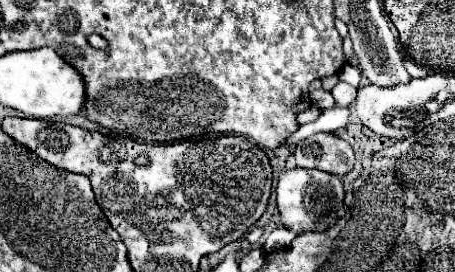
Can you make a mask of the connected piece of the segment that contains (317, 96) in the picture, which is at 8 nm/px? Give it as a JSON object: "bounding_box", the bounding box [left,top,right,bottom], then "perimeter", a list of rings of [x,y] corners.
{"bounding_box":[310,88,335,110],"perimeter":[[[323,88],[314,90],[310,93],[312,103],[321,110],[335,107],[335,101],[332,94]]]}

